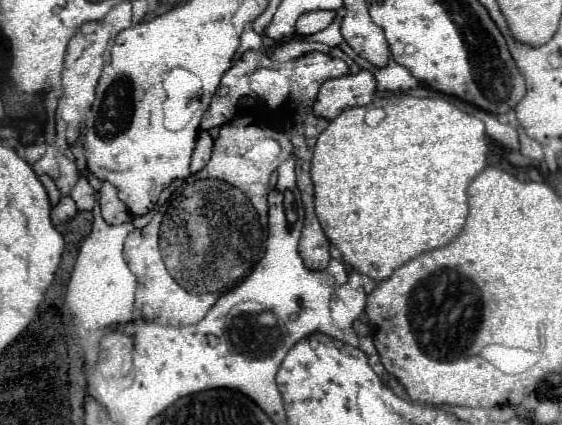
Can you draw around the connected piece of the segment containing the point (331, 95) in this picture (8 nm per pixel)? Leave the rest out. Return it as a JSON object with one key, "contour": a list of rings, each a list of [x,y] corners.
{"contour":[[[360,70],[358,74],[346,74],[330,78],[320,86],[314,102],[314,114],[320,118],[336,118],[346,106],[366,106],[372,102],[376,92],[374,74]]]}

